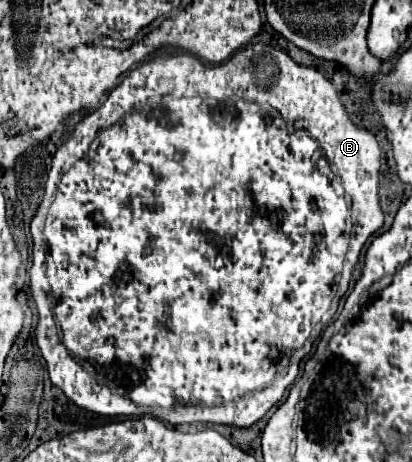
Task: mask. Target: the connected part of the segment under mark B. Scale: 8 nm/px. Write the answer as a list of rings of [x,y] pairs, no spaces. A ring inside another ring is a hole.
[[[249,43],[219,65],[199,63],[199,59],[185,49],[179,49],[179,53],[159,49],[153,59],[127,73],[99,109],[87,113],[75,125],[53,157],[43,201],[31,219],[33,265],[29,269],[29,289],[39,313],[35,341],[47,361],[51,383],[81,409],[109,417],[151,415],[171,425],[213,423],[235,427],[251,427],[263,419],[283,397],[285,389],[295,383],[300,362],[311,352],[327,318],[332,320],[340,299],[348,290],[363,245],[383,227],[383,211],[377,195],[379,157],[381,151],[375,135],[351,121],[335,85],[315,67],[295,63],[279,47]],[[203,81],[223,81],[223,97],[215,97],[211,89],[203,89]]]

